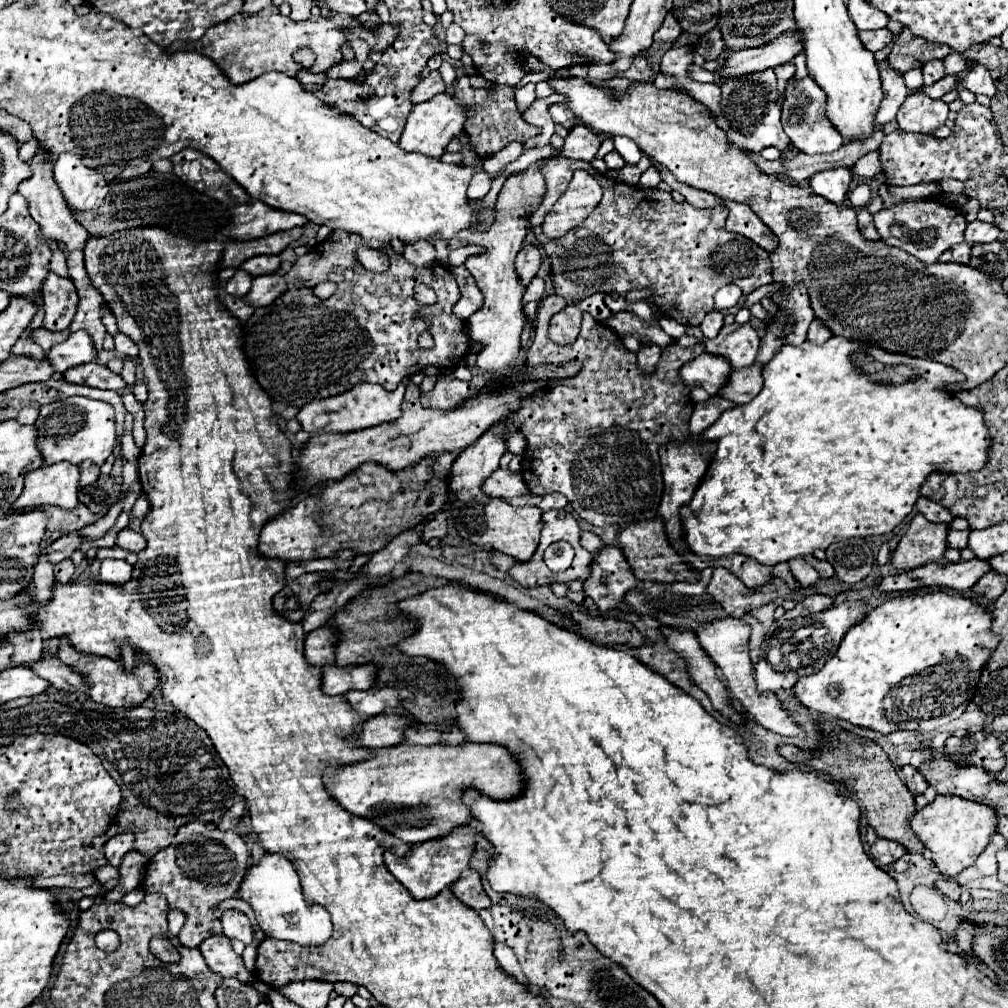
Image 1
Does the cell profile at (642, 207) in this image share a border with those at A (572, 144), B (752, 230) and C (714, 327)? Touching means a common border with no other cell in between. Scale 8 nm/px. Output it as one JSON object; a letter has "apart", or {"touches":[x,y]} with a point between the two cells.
{"A":{"touches":[568,156]},"B":{"touches":[743,235]},"C":{"touches":[705,316]}}

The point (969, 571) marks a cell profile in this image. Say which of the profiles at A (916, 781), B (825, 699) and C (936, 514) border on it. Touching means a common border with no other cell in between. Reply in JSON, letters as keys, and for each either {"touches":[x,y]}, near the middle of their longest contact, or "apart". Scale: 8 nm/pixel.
{"A":"apart","B":{"touches":[939,589]},"C":"apart"}

